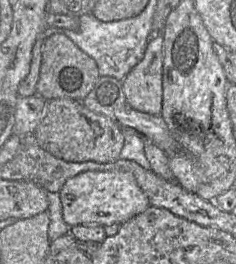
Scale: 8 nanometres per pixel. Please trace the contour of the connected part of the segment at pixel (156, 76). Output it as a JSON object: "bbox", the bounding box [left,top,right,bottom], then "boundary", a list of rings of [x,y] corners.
{"bbox":[122,34,163,115],"boundary":[[[154,34],[148,41],[143,58],[122,80],[128,104],[135,110],[160,115],[162,110],[163,39]]]}

